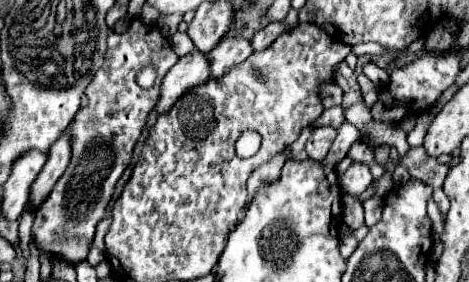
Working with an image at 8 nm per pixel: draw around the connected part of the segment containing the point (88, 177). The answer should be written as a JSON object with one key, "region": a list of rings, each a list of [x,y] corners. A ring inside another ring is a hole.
{"region":[[[139,16],[131,20],[123,34],[109,30],[105,62],[85,90],[89,106],[81,108],[69,126],[71,162],[65,174],[57,180],[49,200],[35,212],[33,240],[35,246],[49,256],[49,260],[59,256],[75,266],[87,258],[95,228],[105,218],[115,184],[129,166],[147,116],[159,100],[159,78],[163,78],[177,60],[179,56],[171,50],[169,40],[161,34],[157,24],[145,24]],[[149,64],[157,66],[159,78],[153,88],[143,90],[135,78],[137,72]]]}

